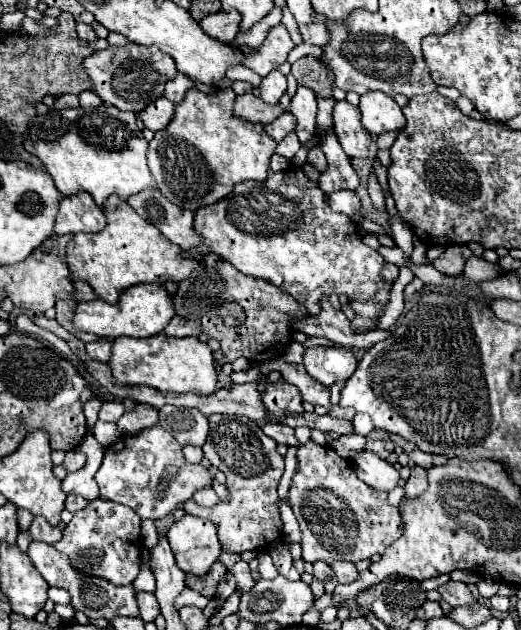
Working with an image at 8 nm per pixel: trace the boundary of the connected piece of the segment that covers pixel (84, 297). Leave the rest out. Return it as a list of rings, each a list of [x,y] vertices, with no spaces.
[[[75,281],[73,299],[75,299],[75,301],[93,301],[93,299],[97,299],[97,295],[95,295],[95,291],[91,289],[89,283],[85,283],[85,281]]]

